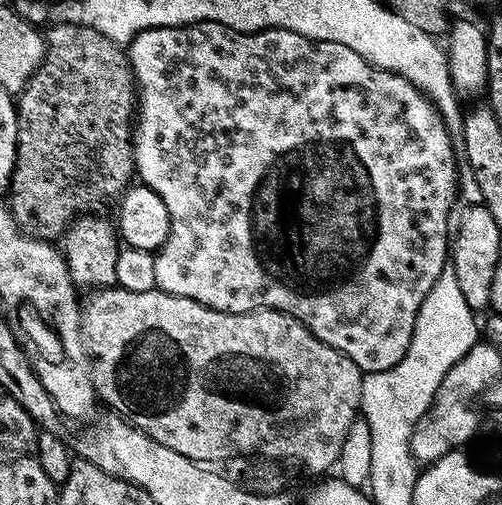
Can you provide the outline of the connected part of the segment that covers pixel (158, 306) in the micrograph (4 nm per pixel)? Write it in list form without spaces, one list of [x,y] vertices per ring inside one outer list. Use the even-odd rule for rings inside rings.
[[[118,282],[108,286],[75,287],[74,302],[79,334],[82,336],[82,346],[97,396],[111,405],[119,415],[142,425],[142,429],[158,437],[158,441],[166,441],[166,445],[182,453],[182,457],[190,457],[190,461],[198,465],[225,473],[231,472],[232,467],[246,463],[257,463],[260,467],[277,467],[278,470],[300,479],[299,481],[311,481],[339,468],[342,453],[346,453],[346,445],[354,433],[354,425],[358,425],[358,417],[366,413],[369,376],[353,359],[338,353],[338,349],[322,341],[322,337],[318,337],[318,333],[314,333],[314,329],[310,329],[302,321],[298,321],[292,315],[283,315],[281,311],[263,311],[253,315],[223,315],[206,309],[206,305],[174,297],[158,286],[145,290],[131,290]]]

